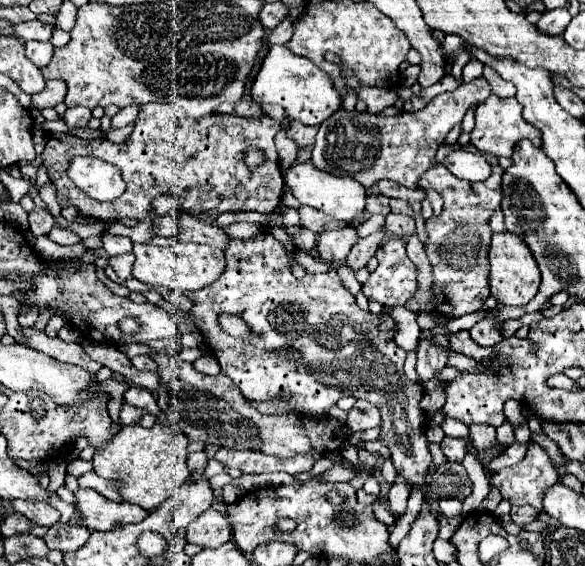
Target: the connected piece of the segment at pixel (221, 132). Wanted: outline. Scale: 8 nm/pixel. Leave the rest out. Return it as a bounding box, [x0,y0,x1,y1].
[41,102,284,222]

